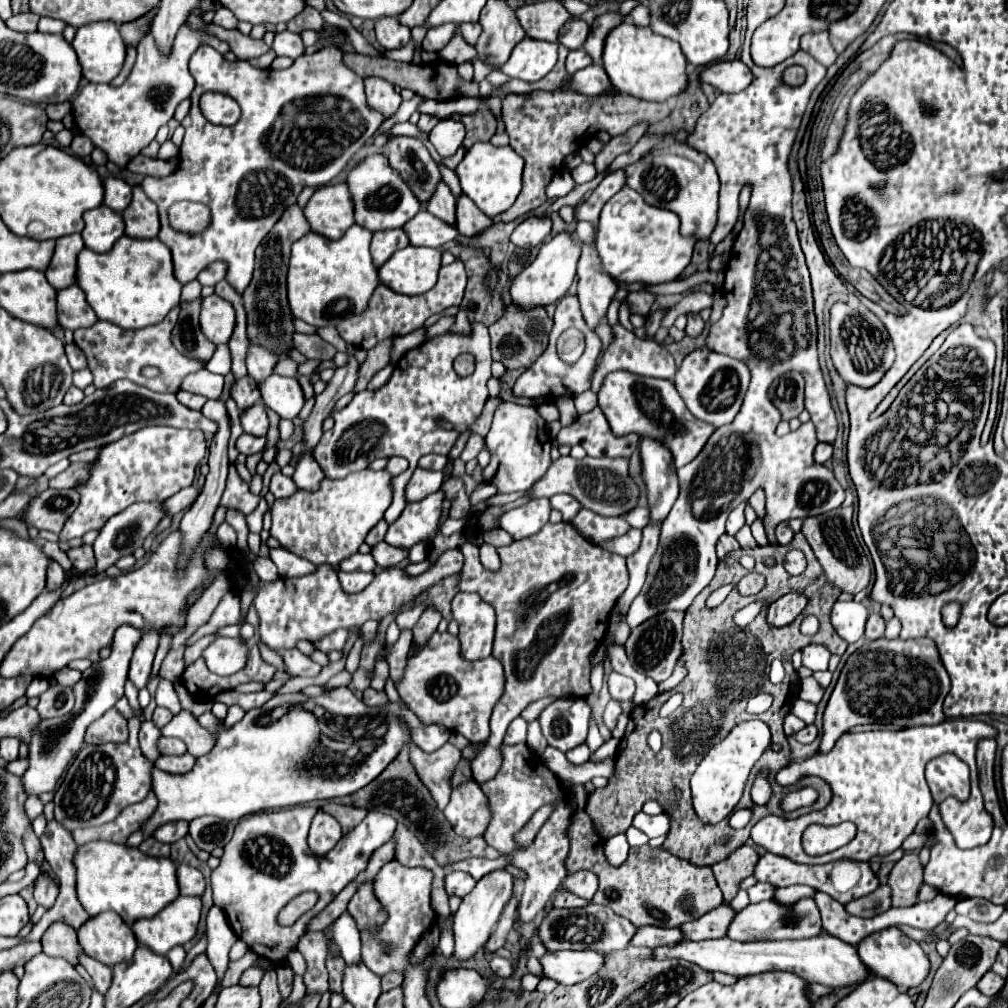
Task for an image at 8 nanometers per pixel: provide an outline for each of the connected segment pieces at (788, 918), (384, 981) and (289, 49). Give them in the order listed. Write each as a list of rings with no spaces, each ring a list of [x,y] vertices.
[[[801,898],[795,904],[779,904],[777,900],[765,900],[759,904],[749,904],[741,910],[729,926],[727,936],[739,942],[751,940],[785,940],[785,938],[813,938],[821,934],[821,916],[815,898]]]
[[[391,970],[391,972],[387,972],[385,976],[381,976],[381,990],[387,992],[387,990],[391,990],[391,988],[395,988],[395,986],[401,986],[403,980],[405,980],[405,974],[403,974],[403,972]]]
[[[289,30],[277,32],[275,42],[273,42],[271,48],[277,52],[277,56],[289,56],[293,60],[297,60],[301,54],[305,54],[305,46],[303,46],[301,36],[293,34]]]

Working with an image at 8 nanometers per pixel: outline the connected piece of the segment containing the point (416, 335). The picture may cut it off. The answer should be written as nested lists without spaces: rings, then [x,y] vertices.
[[[415,330],[407,336],[399,336],[393,340],[393,346],[391,346],[391,364],[395,364],[405,352],[409,352],[411,348],[415,348],[417,344],[421,344],[425,338],[425,330]]]

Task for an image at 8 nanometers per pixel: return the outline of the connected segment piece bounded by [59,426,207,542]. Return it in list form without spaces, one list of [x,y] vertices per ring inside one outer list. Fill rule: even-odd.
[[[151,426],[123,436],[101,448],[87,484],[77,486],[81,502],[59,534],[61,542],[81,538],[89,530],[99,530],[111,516],[123,512],[135,502],[167,500],[181,488],[193,484],[195,470],[207,452],[205,436],[199,430],[177,430],[169,426]]]

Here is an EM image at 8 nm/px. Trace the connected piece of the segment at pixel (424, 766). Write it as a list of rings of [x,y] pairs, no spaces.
[[[449,742],[441,746],[439,752],[433,754],[425,754],[417,746],[409,746],[409,750],[411,750],[411,764],[415,766],[423,784],[431,790],[439,810],[443,810],[451,794],[451,772],[455,772],[455,764],[459,764],[461,752]]]

